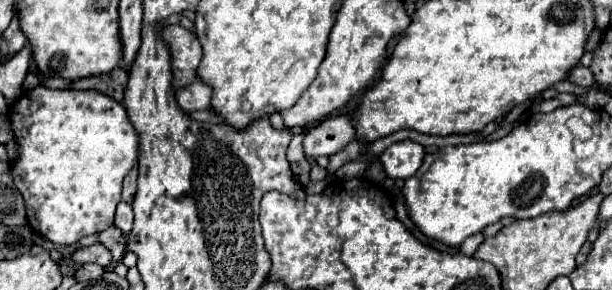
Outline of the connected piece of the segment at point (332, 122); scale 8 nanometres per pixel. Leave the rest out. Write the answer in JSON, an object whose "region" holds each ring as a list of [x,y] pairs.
{"region":[[[350,115],[328,117],[316,127],[310,127],[304,135],[304,153],[306,157],[320,157],[320,155],[334,155],[344,145],[354,139],[354,127]]]}

